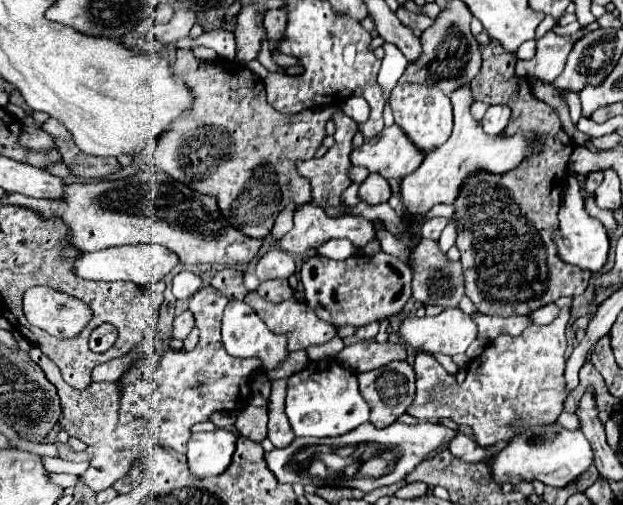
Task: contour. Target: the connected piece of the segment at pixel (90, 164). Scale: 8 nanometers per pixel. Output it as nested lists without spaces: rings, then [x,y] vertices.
[[[49,118],[41,128],[53,136],[53,140],[63,156],[63,162],[73,170],[75,176],[107,178],[109,174],[113,174],[121,168],[117,158],[95,158],[95,156],[89,156],[89,154],[81,152],[79,148],[75,148],[75,144],[71,144],[71,136],[67,136],[67,130],[57,120]]]

